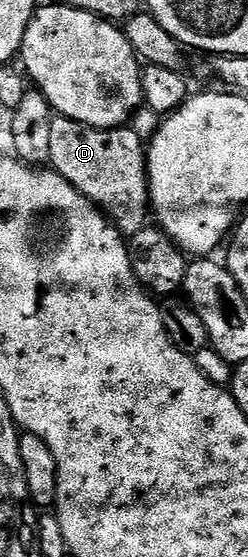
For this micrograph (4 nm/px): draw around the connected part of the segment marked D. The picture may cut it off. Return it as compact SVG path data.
M53 116L50 123L50 159L48 165L66 183L70 183L82 196L90 199L101 213L120 230L125 238L132 238L150 221L150 198L148 196L148 159L146 145L131 127L119 129L95 129L78 123L69 117Z

